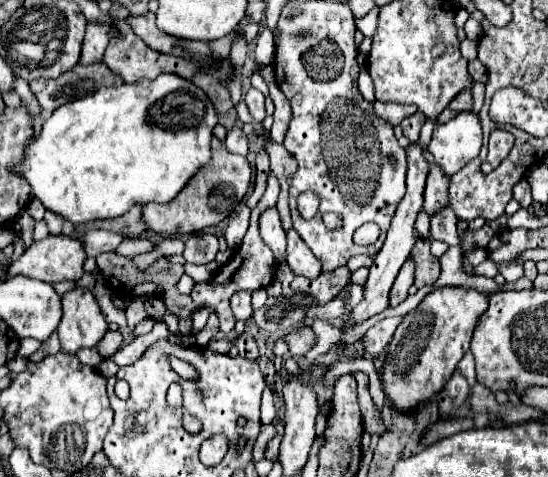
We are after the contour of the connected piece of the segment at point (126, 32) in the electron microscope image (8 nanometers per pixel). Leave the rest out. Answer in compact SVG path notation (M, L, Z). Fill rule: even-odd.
M126 20L116 22L116 34L110 38L110 44L108 44L108 48L102 56L102 64L106 64L120 80L124 80L128 84L140 80L140 78L150 78L152 80L160 74L176 74L180 78L190 78L198 72L198 68L188 60L182 60L182 58L176 58L176 56L164 56L164 54L148 48L144 44L144 40L140 40L132 32L132 28L130 28L130 24L126 24Z

